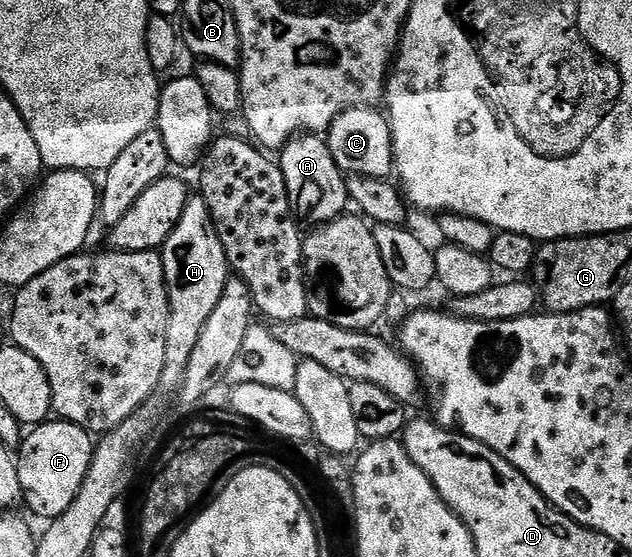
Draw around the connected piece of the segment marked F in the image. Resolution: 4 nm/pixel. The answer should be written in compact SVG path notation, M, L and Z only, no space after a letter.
M50 418L45 422L31 427L25 433L24 439L16 452L16 463L20 474L20 486L25 507L30 507L38 516L43 516L43 521L55 520L80 494L80 486L84 486L84 478L90 469L90 463L94 457L96 440L85 428L76 426L72 422L61 418Z

